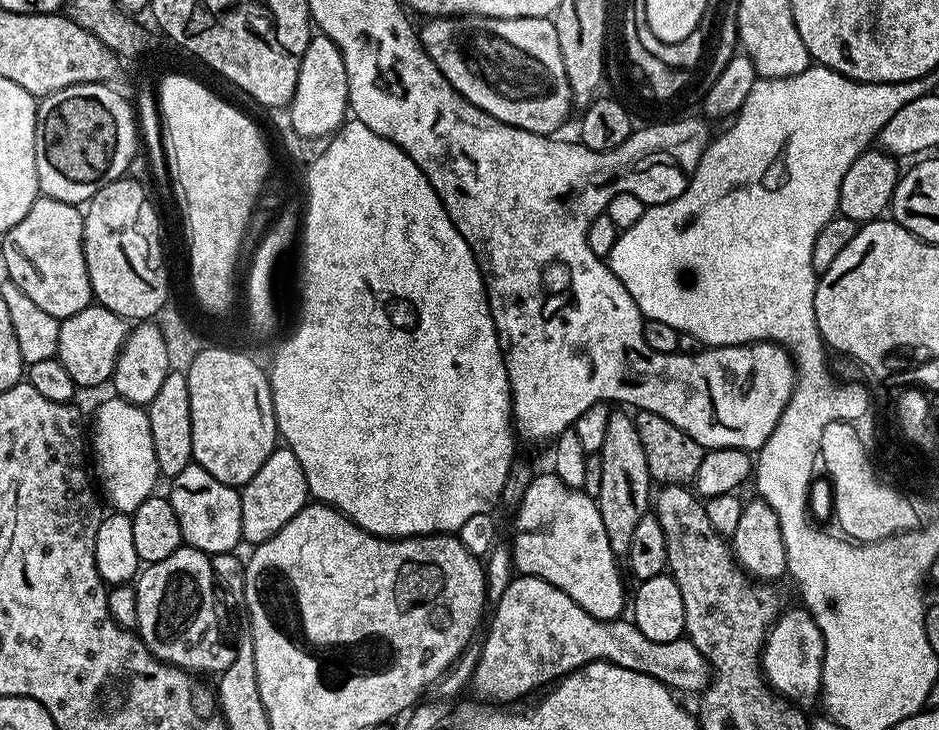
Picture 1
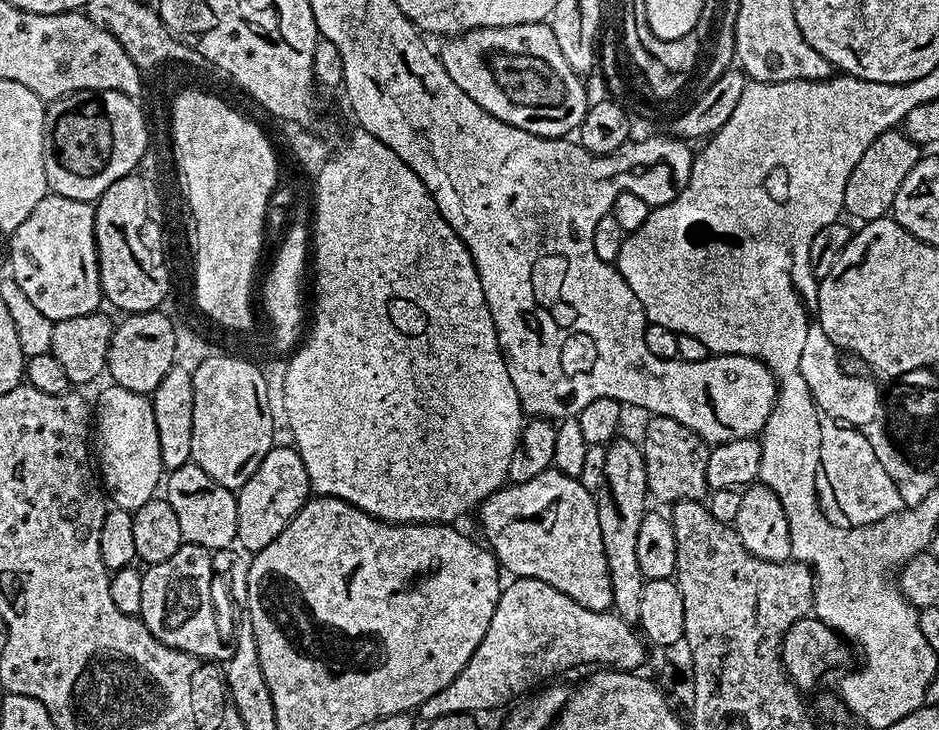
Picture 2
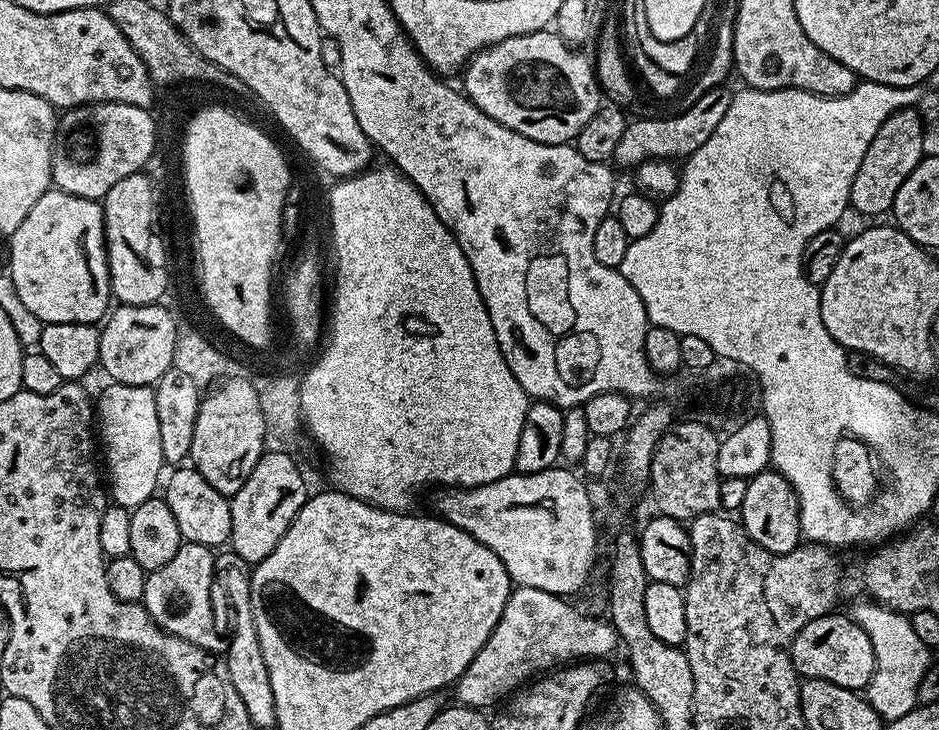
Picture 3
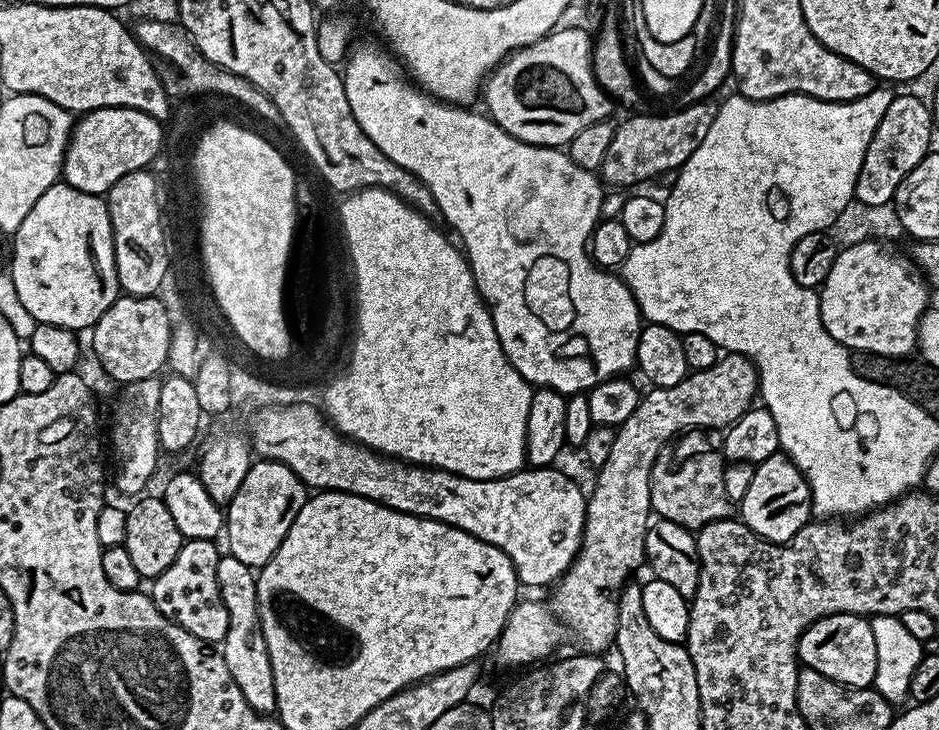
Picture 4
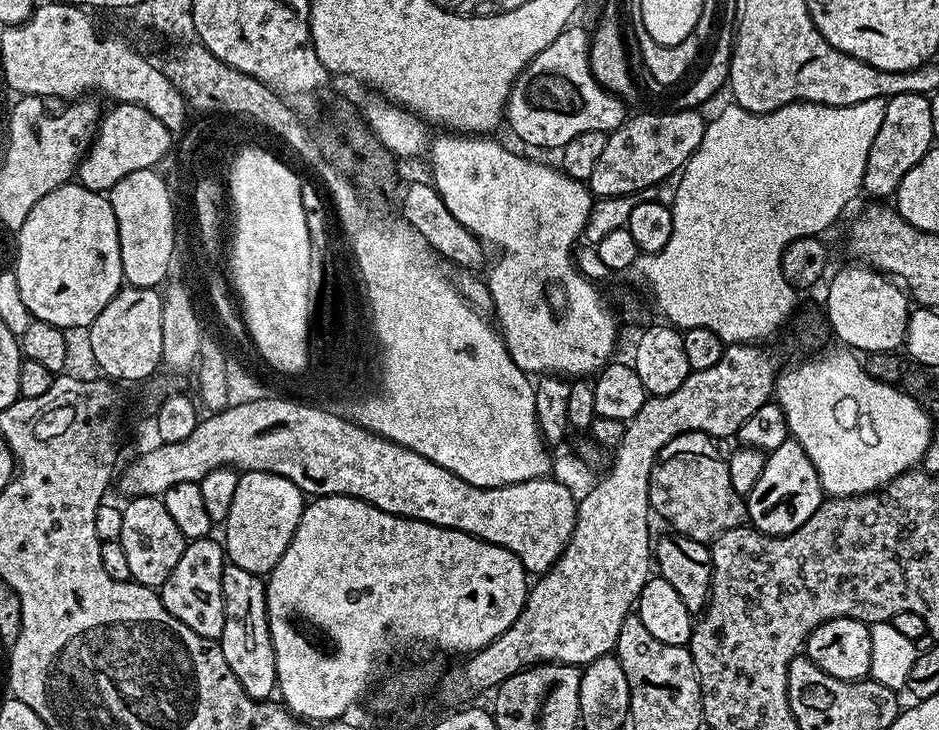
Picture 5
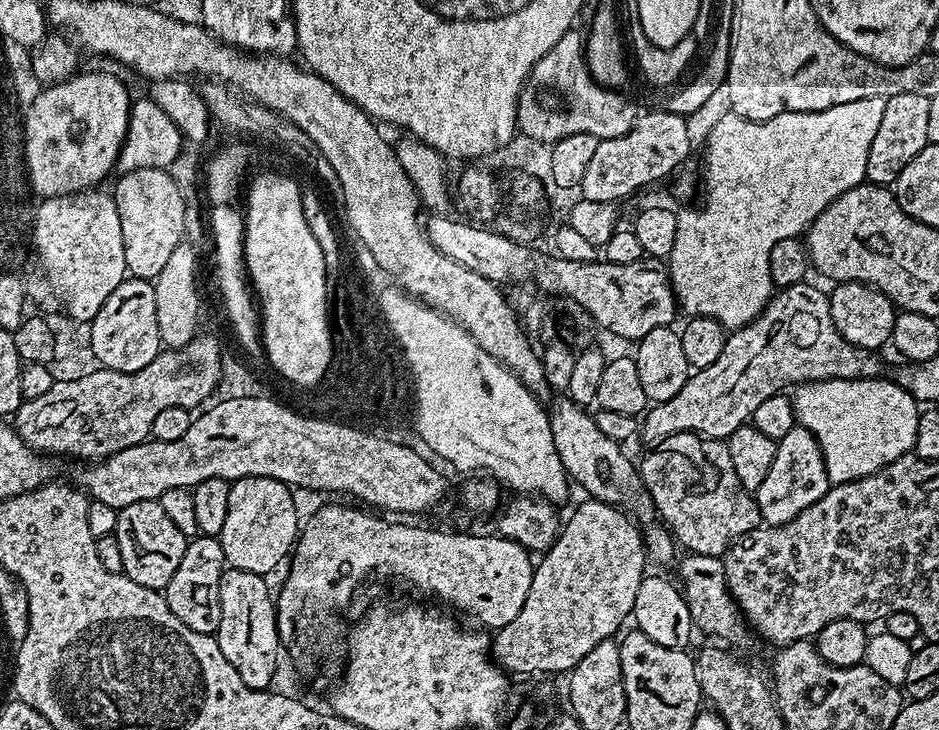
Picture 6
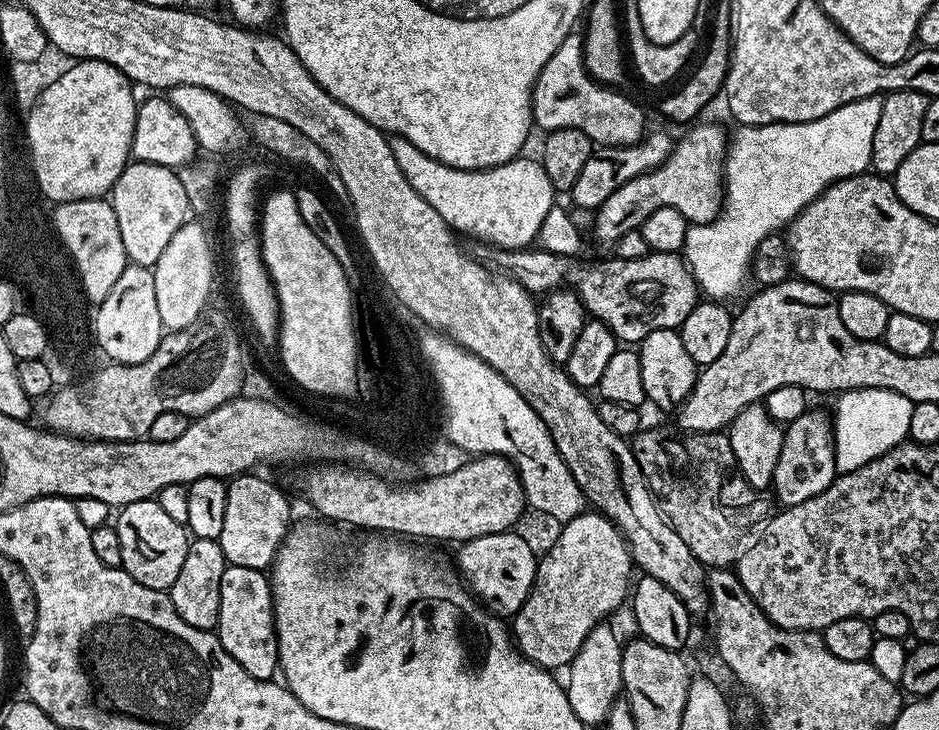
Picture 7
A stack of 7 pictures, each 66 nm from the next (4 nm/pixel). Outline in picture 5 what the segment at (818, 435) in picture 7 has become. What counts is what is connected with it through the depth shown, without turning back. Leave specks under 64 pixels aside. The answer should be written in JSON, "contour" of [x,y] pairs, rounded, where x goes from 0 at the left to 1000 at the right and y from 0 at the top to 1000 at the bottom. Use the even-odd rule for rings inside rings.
{"contour":[[[841,600],[815,623],[807,662],[794,681],[796,711],[800,722],[818,734],[836,734],[850,726],[850,721],[854,721],[854,715],[858,715],[879,684],[880,675],[871,647],[867,644],[867,633],[863,633],[852,607]]]}

